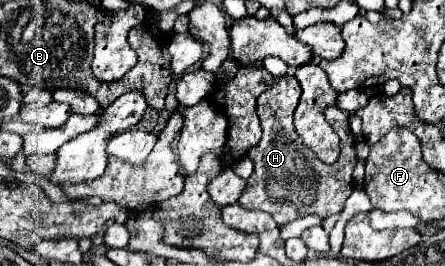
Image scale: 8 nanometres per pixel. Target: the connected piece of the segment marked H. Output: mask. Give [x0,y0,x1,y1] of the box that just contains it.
[240,74,358,226]

